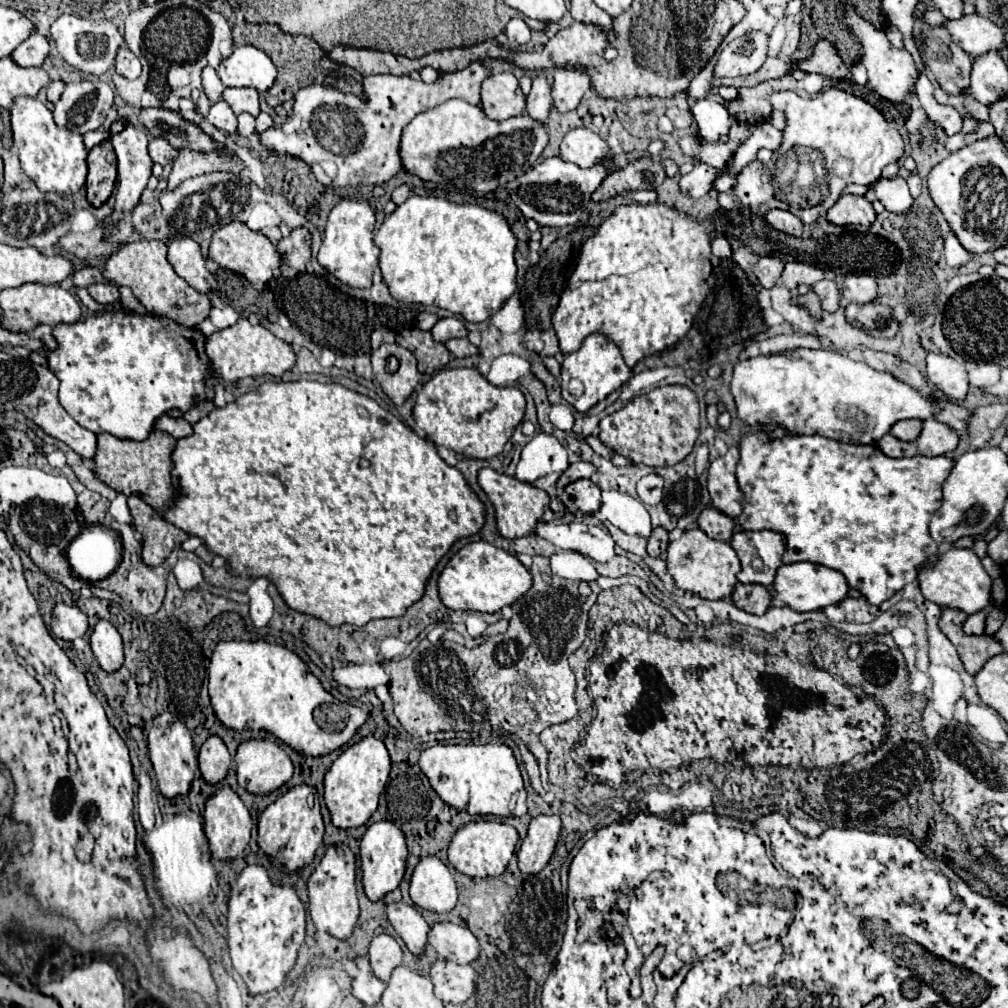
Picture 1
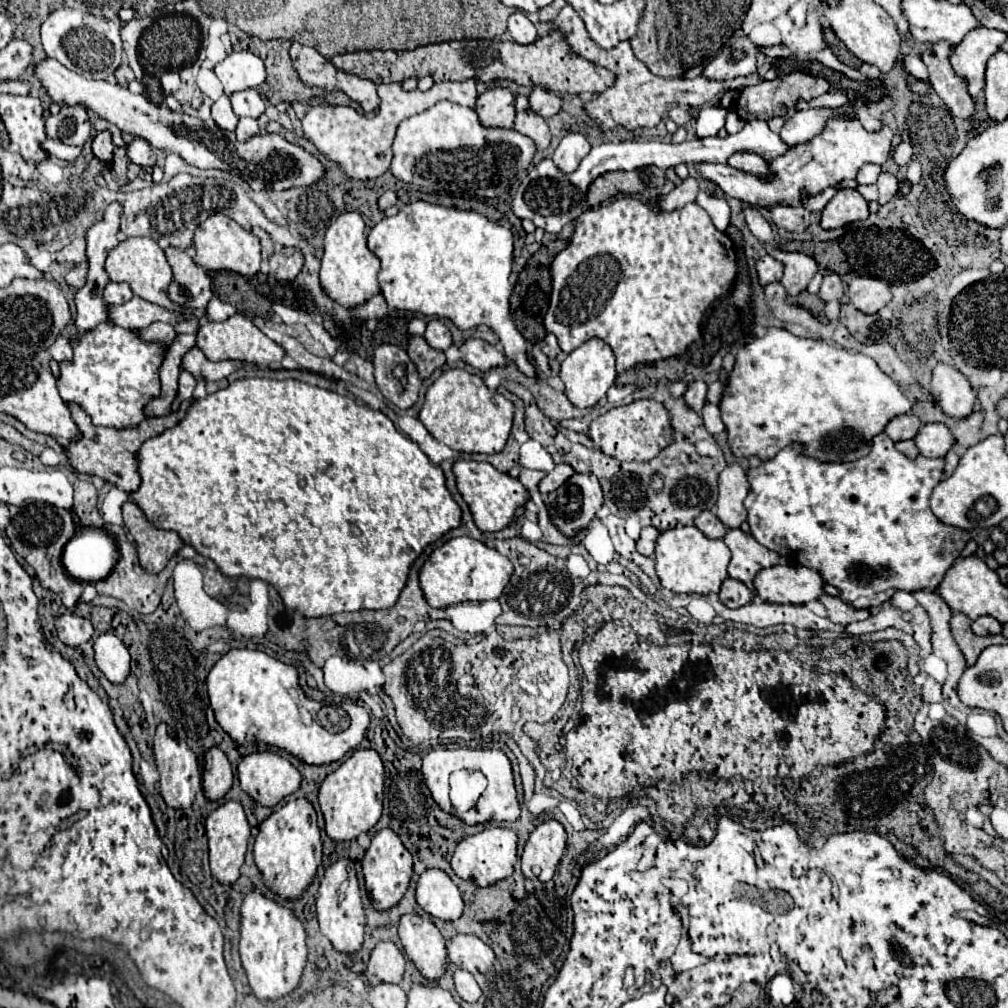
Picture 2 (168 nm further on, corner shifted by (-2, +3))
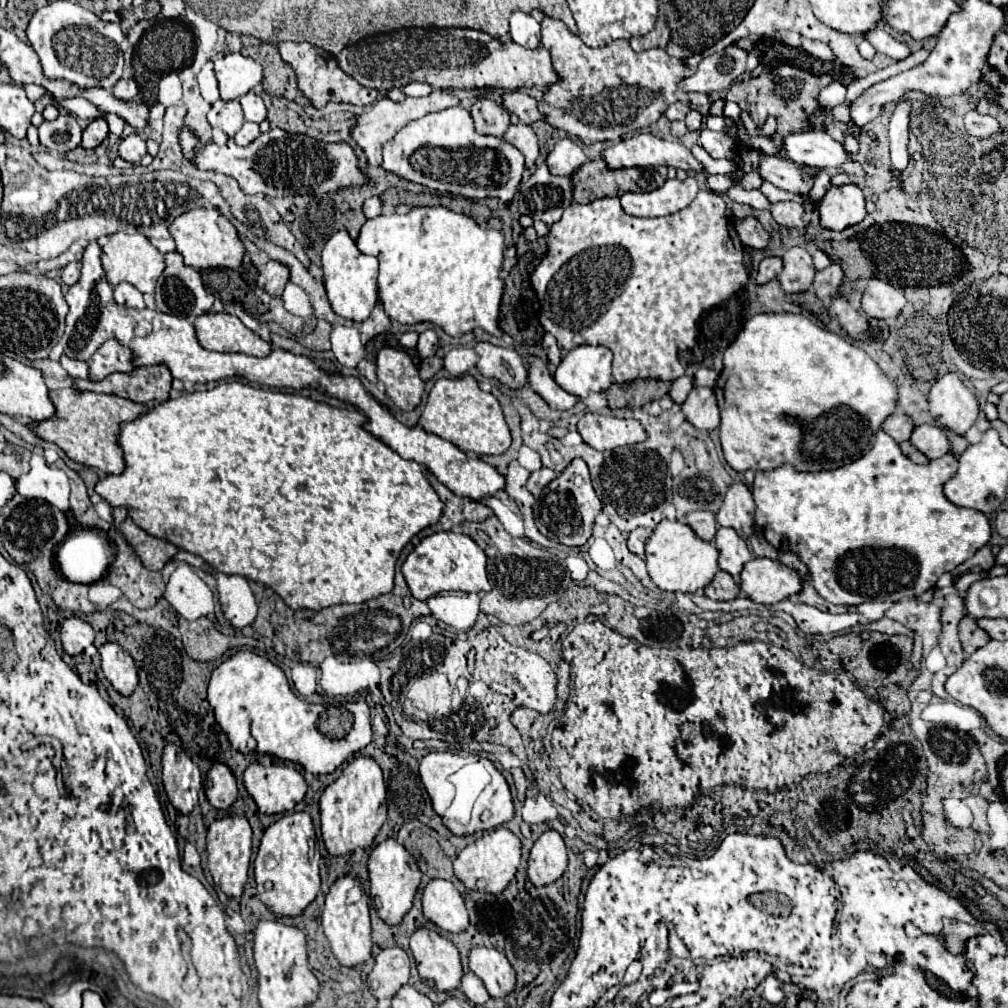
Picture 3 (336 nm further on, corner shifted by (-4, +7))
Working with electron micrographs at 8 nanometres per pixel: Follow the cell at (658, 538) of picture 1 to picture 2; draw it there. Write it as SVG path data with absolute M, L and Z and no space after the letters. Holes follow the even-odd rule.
M644 527L638 541L636 541L636 551L640 555L652 555L654 553L654 547L656 547L656 539L658 539L658 531L654 527Z

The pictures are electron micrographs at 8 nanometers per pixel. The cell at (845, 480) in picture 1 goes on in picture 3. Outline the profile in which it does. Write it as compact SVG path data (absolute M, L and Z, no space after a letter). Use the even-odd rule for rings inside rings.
M878 431L874 447L866 455L862 455L858 461L852 461L850 465L842 465L832 471L808 473L808 471L796 471L790 463L784 463L772 471L758 471L754 477L754 483L752 483L752 493L754 493L754 501L756 501L754 527L756 527L756 533L763 533L764 538L779 551L796 553L808 565L814 589L826 601L830 601L834 605L860 605L866 601L894 601L896 603L904 597L918 597L924 591L928 591L930 587L934 587L940 575L954 571L954 567L958 567L960 563L970 559L980 547L984 547L990 541L988 519L982 513L976 513L974 509L962 509L962 507L952 505L942 493L942 485L948 477L952 477L952 473L956 473L956 465L958 465L958 459L952 451L940 459L926 463L926 465L916 465L906 455L902 455L898 443L888 433Z

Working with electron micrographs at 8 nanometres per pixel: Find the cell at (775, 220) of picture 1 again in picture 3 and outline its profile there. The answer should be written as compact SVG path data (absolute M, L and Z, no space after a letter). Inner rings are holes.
M780 201L780 203L774 203L770 207L772 211L772 217L778 225L782 227L796 227L796 229L804 229L806 227L806 221L804 221L804 207L796 201Z

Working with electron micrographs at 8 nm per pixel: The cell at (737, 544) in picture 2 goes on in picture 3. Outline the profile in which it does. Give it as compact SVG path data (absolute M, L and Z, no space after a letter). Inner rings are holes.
M720 527L714 543L720 549L720 569L738 581L742 567L754 557L748 543L732 527Z

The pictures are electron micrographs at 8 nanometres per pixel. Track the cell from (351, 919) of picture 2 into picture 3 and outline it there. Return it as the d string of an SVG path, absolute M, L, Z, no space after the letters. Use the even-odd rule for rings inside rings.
M346 873L332 883L332 887L326 895L324 909L322 909L322 929L324 929L324 935L328 937L332 953L346 967L354 967L354 965L360 965L370 959L372 943L370 943L368 911L370 911L368 895L362 891L362 887L358 885L358 881L352 873Z

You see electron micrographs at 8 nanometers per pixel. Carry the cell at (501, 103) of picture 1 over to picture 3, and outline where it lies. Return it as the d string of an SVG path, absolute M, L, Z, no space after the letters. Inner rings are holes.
M478 99L472 105L472 119L476 125L476 131L482 135L496 135L502 137L510 125L510 113L508 109L492 99Z

